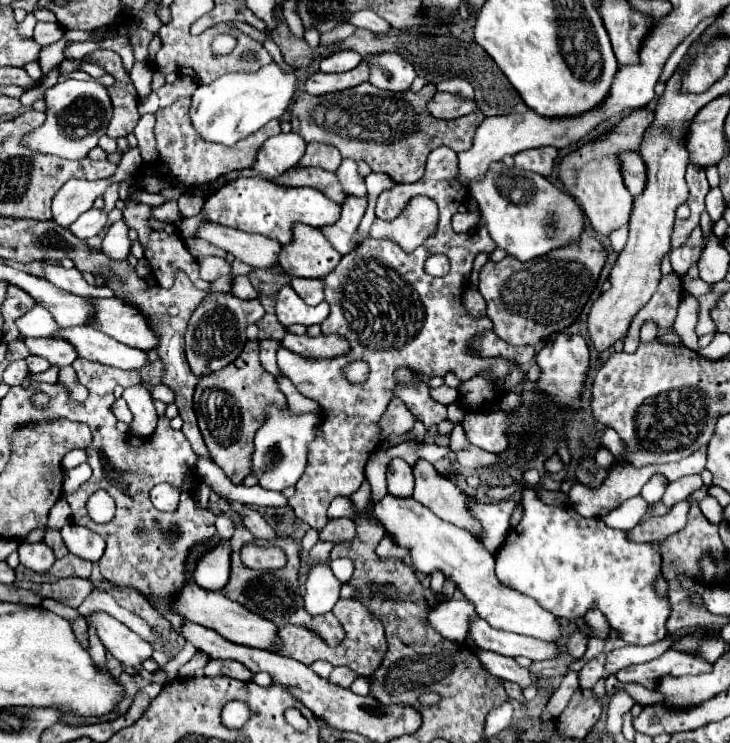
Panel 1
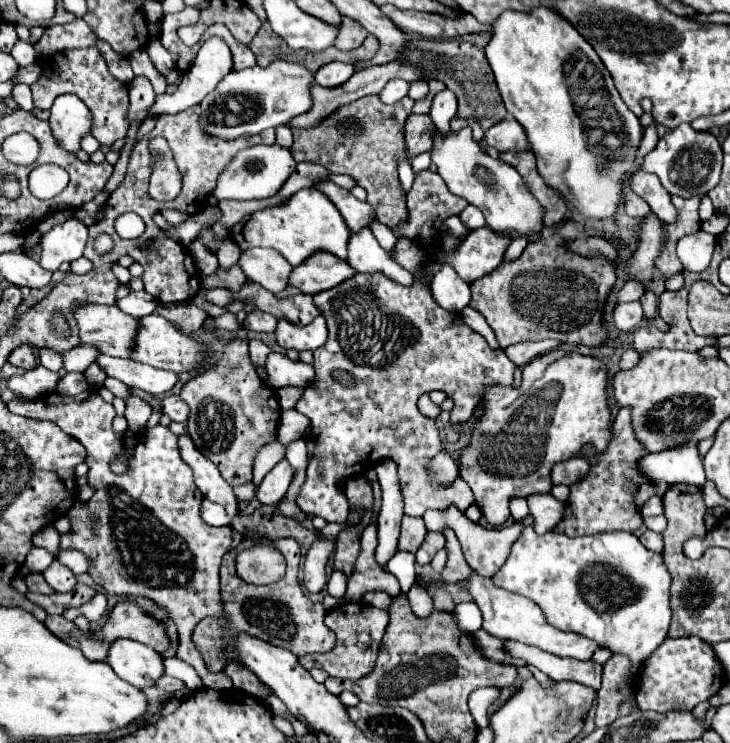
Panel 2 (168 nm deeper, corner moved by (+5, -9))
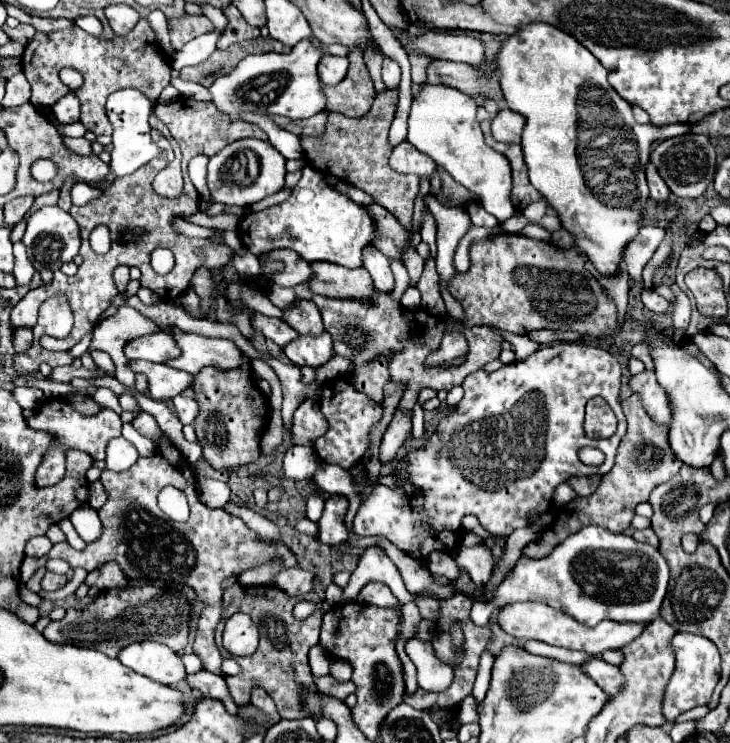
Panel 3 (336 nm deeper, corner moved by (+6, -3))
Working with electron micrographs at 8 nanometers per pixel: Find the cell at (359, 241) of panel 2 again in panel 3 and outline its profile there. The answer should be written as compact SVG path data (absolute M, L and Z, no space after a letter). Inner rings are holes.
M366 245L362 249L362 261L364 261L364 269L372 275L376 289L380 291L394 289L394 277L390 271L390 263L382 251L378 251L374 245Z

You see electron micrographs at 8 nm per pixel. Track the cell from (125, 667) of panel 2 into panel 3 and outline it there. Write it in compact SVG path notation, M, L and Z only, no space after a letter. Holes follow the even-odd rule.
M154 641L126 645L118 653L118 661L162 685L174 685L186 675L178 653Z

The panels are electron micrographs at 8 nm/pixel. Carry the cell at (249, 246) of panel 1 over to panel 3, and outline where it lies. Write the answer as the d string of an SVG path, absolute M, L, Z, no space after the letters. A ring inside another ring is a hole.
M272 249L266 251L262 255L258 255L260 265L268 265L274 261L284 263L282 271L270 273L270 281L276 285L284 285L284 287L294 287L298 283L306 283L306 279L312 275L310 263L304 261L296 251L292 249Z

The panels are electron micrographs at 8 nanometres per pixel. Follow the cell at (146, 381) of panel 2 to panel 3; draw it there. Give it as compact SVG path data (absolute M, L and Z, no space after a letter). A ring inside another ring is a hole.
M130 361L128 367L134 373L144 373L148 377L148 391L152 399L170 401L172 397L180 395L186 387L192 385L192 375L180 369L166 367L162 363L152 361Z

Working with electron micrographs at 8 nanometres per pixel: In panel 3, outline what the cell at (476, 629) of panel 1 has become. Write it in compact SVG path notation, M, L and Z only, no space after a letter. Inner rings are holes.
M590 657L588 661L584 661L580 665L580 671L584 675L588 675L590 679L596 681L596 685L606 691L608 695L616 693L622 685L622 677L620 677L620 671L616 665L610 665L606 663L602 657Z

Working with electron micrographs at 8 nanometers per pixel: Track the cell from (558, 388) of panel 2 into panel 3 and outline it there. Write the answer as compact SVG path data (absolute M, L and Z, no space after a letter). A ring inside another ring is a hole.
M558 343L552 347L542 347L534 351L526 361L516 361L504 365L498 371L486 373L478 369L470 373L462 387L464 397L456 405L454 413L440 421L436 435L428 439L420 449L408 453L406 459L394 471L398 491L376 487L360 505L354 517L354 531L358 535L382 535L394 543L404 553L426 559L432 549L452 553L458 543L460 519L468 513L476 515L486 531L492 535L508 537L514 529L528 525L528 513L542 513L552 507L554 489L572 475L594 475L608 473L614 465L616 449L626 433L626 417L622 413L618 393L620 393L622 369L616 357L590 343ZM602 397L618 417L618 431L608 439L588 439L584 435L584 407L588 399ZM582 447L596 447L606 455L606 461L598 467L584 465L578 459ZM402 477L408 477L420 491L410 497L402 491Z

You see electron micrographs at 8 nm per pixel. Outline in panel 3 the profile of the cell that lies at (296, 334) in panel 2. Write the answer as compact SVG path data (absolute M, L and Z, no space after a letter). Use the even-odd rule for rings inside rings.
M328 331L320 335L300 335L284 345L284 353L292 363L318 367L334 355L332 337Z

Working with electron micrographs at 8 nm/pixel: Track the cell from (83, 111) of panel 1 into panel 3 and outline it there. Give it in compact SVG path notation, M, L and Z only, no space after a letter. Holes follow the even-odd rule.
M68 93L52 105L52 113L60 123L76 123L80 119L80 101L74 93Z

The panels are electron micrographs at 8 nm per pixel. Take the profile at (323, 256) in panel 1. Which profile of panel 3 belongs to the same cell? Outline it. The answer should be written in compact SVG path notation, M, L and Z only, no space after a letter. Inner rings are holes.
M328 261L310 263L312 277L308 279L308 287L312 293L324 297L360 297L368 299L374 293L372 279L364 267L348 269L342 265L332 265Z

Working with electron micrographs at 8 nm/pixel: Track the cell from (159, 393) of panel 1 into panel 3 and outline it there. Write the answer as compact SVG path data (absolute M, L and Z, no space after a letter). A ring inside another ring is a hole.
M178 395L178 397L172 399L172 405L174 405L174 411L176 411L178 419L182 421L182 425L190 425L194 421L194 417L198 413L198 405L196 405L194 399Z

